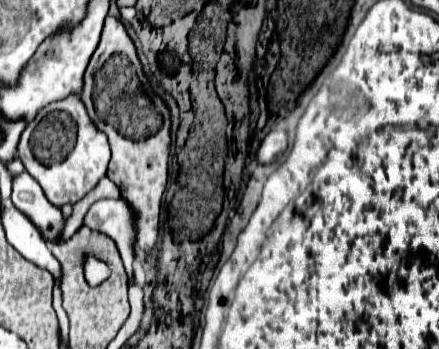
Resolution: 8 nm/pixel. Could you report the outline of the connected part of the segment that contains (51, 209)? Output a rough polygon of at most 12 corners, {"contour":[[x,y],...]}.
{"contour":[[29,174],[15,178],[11,200],[57,244],[65,218]]}

